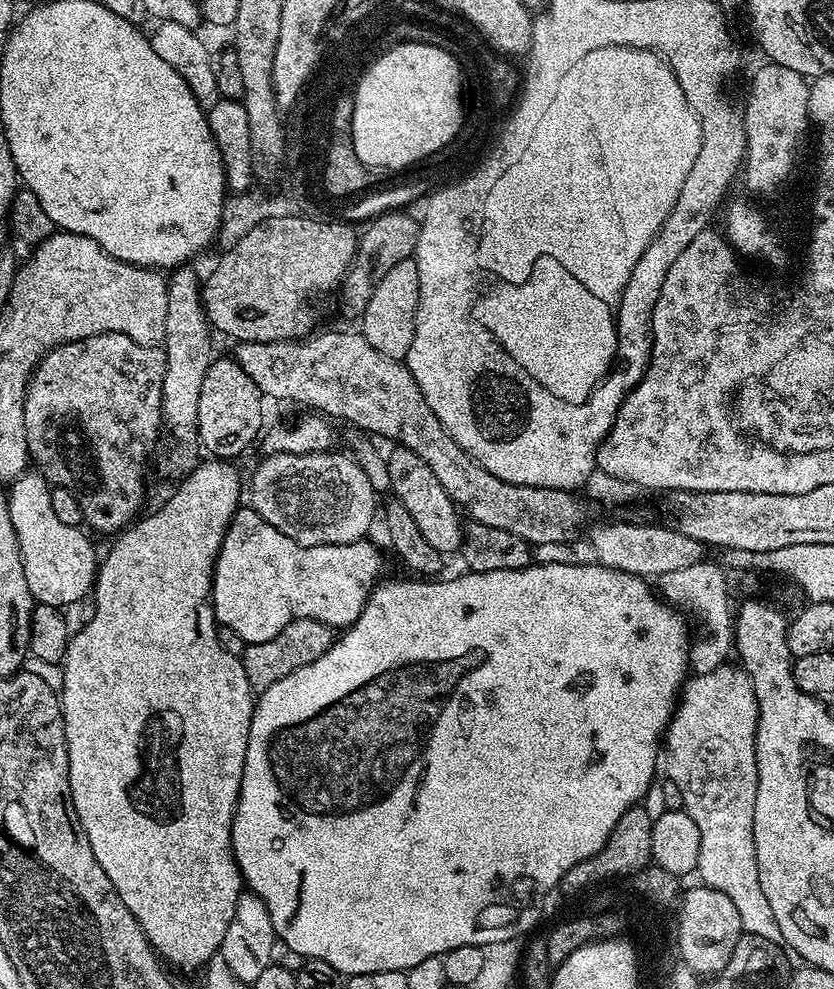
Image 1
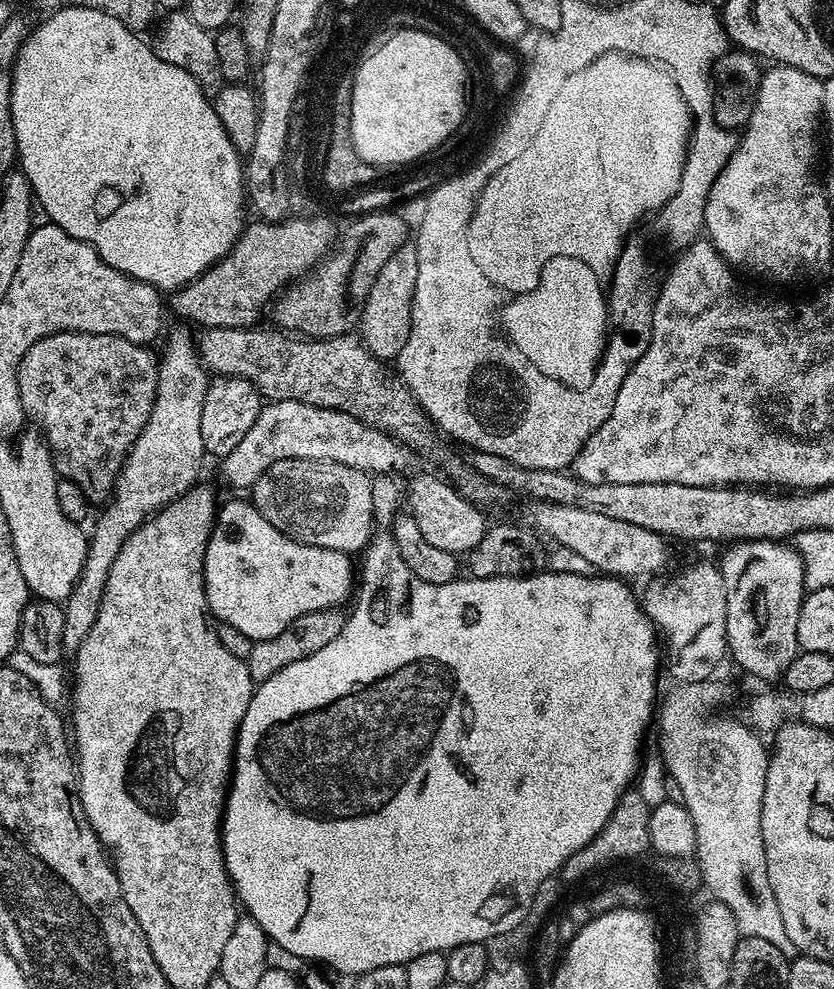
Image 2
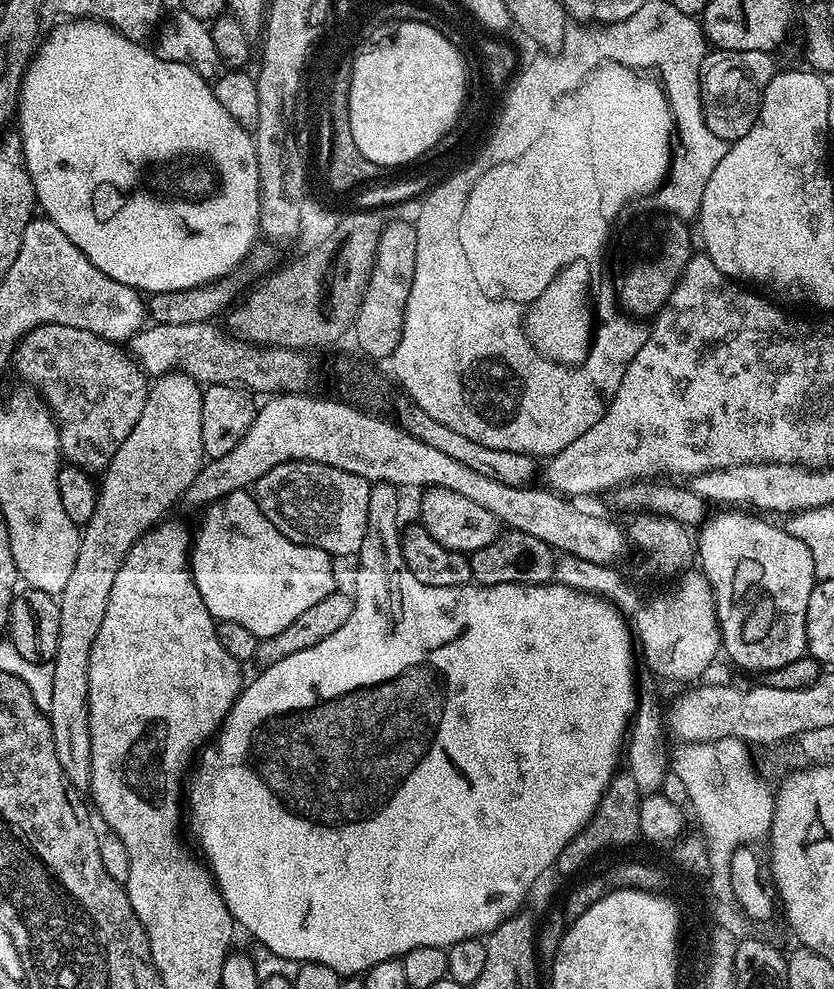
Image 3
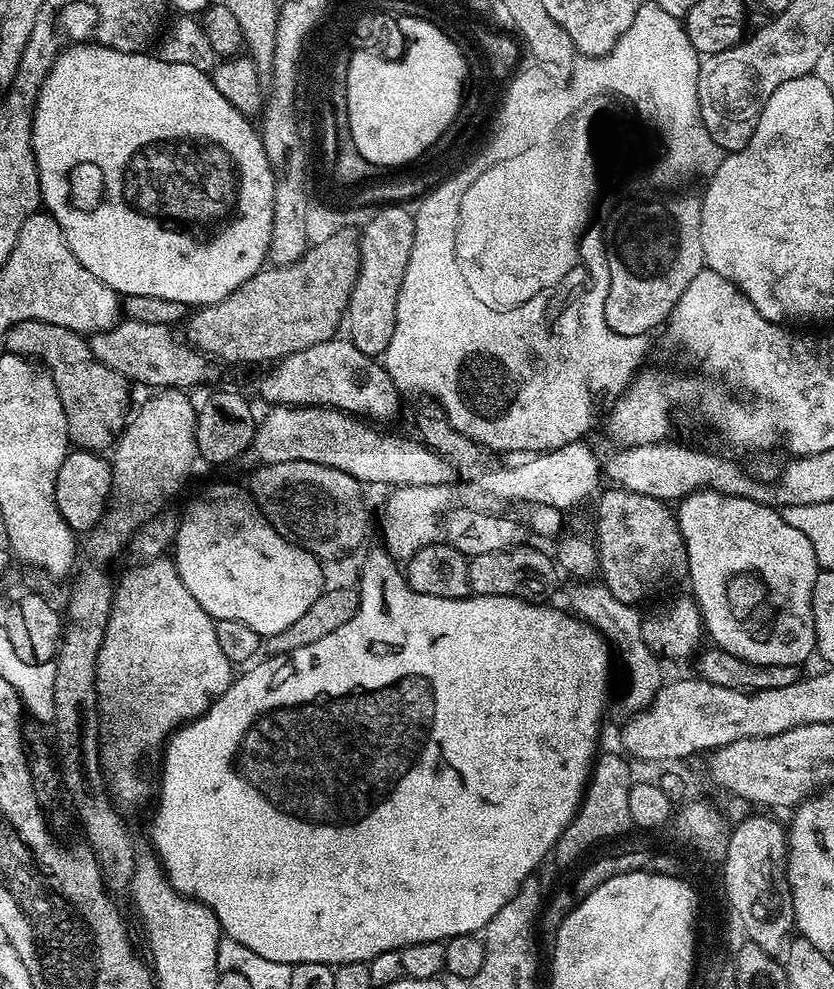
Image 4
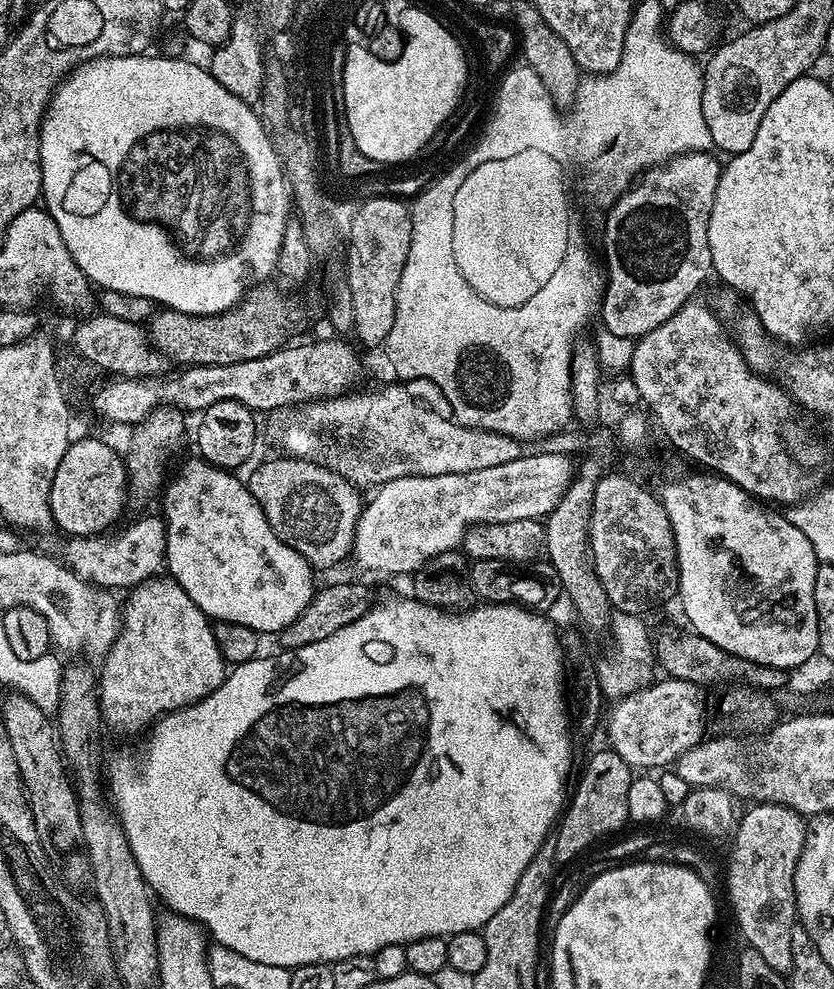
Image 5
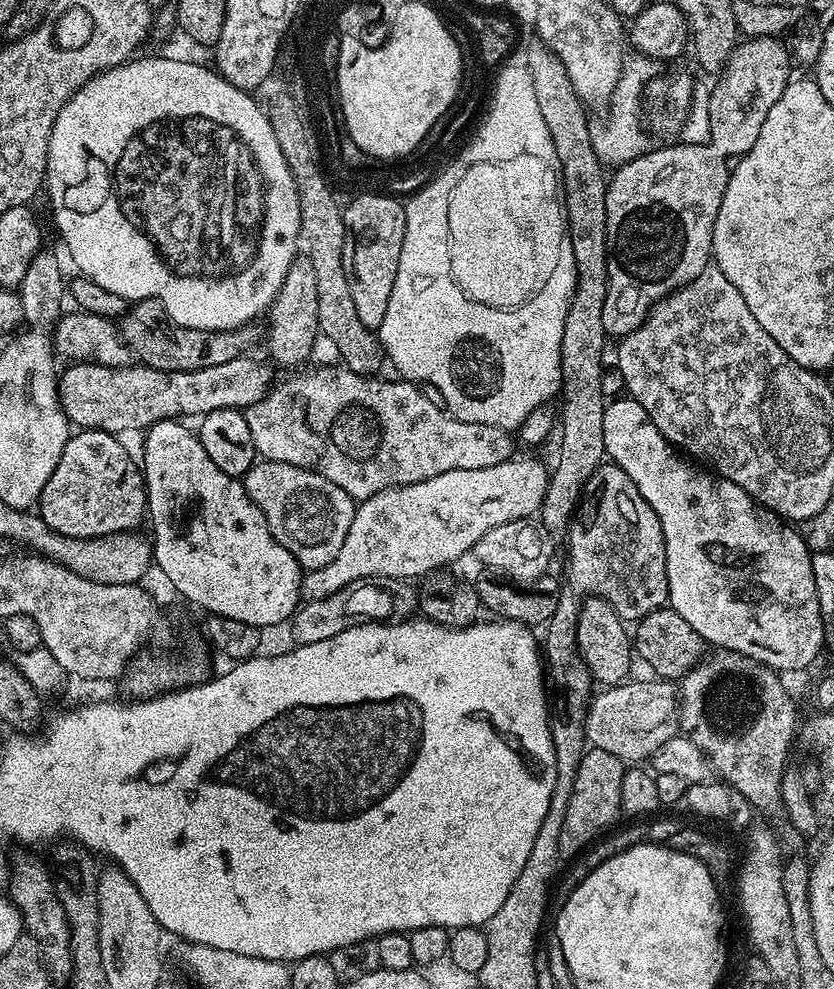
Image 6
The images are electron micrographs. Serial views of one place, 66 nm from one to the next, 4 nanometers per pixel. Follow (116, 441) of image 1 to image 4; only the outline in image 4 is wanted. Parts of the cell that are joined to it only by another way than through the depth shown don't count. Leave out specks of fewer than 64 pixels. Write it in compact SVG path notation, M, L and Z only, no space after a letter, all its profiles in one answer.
M23 320L2 337L4 352L13 352L19 356L27 356L48 369L54 378L54 386L62 398L62 410L66 410L68 423L68 439L77 449L100 452L104 448L111 449L115 445L125 425L130 419L128 412L128 387L130 381L118 370L93 359L92 345L81 333L70 330L66 326L54 326L45 320Z

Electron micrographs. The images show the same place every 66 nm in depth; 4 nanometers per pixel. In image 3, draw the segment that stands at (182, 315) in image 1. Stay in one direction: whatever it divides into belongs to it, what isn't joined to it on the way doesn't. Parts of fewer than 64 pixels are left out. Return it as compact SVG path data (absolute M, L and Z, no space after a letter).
M168 372L153 381L138 422L131 428L126 441L118 448L102 473L104 481L101 479L98 484L94 514L90 514L88 523L80 529L80 545L74 571L70 573L64 589L58 593L61 610L58 648L50 661L54 674L54 698L50 701L50 710L46 715L52 722L54 752L58 754L58 762L62 762L62 770L66 770L66 776L70 778L72 785L81 790L87 789L92 783L88 713L90 650L94 646L94 638L98 638L98 630L102 627L102 618L106 614L106 602L110 602L110 589L114 587L114 577L118 570L122 570L126 554L130 554L132 547L147 534L149 528L155 528L169 515L170 508L177 507L206 460L202 446L202 396L201 385L184 372Z

